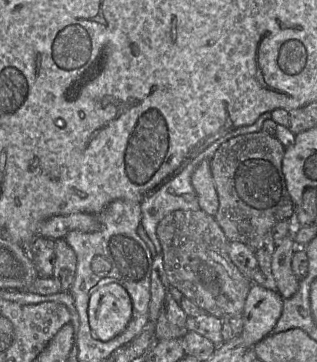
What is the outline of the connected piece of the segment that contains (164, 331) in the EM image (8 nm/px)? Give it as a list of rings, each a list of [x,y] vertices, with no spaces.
[[[171,294],[165,297],[160,309],[154,332],[157,341],[182,339],[189,331],[186,327],[187,315],[174,300]]]

